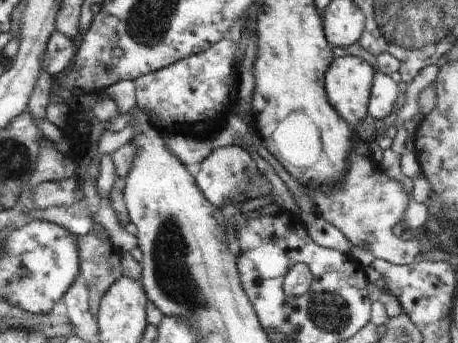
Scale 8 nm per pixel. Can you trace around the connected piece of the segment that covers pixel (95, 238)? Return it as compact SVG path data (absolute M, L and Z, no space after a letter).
M105 230L89 231L78 238L79 253L79 278L89 291L89 310L93 316L97 316L100 300L106 290L122 275L120 263L121 252L113 245L113 238Z

